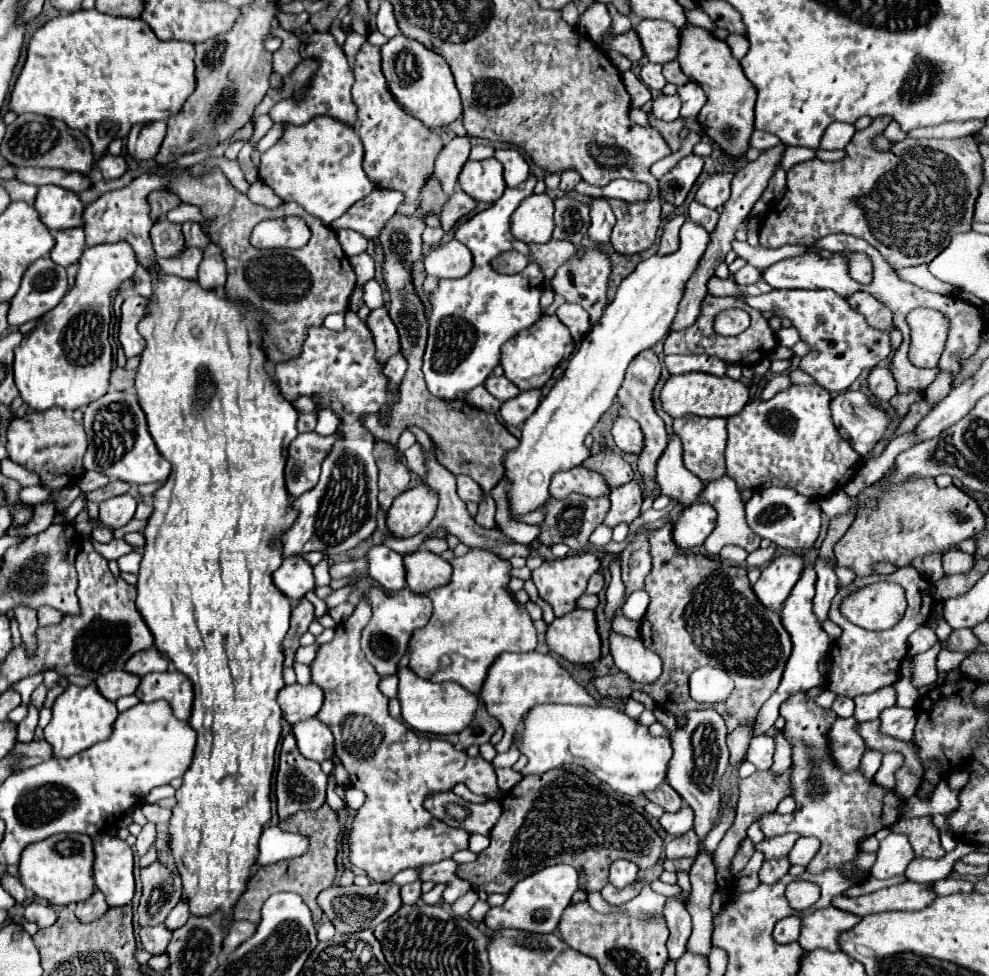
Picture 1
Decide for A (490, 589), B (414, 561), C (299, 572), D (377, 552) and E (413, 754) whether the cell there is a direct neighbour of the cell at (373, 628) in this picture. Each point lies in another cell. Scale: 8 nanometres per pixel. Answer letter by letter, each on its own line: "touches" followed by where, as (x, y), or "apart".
A: touches (425, 625)
B: touches (415, 592)
C: apart
D: touches (394, 591)
E: touches (361, 633)

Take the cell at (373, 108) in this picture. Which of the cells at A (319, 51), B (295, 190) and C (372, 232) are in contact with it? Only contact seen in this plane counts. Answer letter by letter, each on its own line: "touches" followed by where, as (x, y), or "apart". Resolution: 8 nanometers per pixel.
A: touches (351, 93)
B: touches (363, 157)
C: touches (393, 190)

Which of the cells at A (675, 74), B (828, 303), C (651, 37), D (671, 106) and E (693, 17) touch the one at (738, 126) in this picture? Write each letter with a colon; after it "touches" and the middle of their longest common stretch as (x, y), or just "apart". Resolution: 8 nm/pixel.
A: touches (682, 70)
B: apart
C: touches (679, 44)
D: apart
E: touches (698, 26)

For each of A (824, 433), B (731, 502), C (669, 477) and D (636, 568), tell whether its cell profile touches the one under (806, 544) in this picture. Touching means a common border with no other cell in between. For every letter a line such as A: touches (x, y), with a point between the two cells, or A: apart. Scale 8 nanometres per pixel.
A: touches (791, 488)
B: touches (748, 524)
C: apart
D: apart

